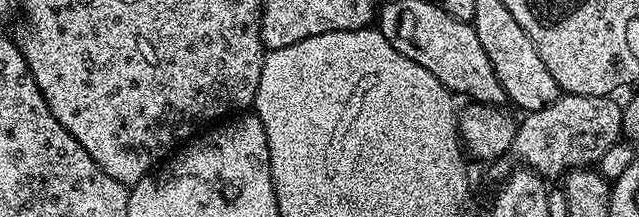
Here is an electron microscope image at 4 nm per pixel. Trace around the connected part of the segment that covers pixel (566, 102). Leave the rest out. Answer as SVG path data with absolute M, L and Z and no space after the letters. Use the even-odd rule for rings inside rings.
M566 93L547 107L534 113L525 113L520 118L517 134L513 140L511 157L521 161L524 168L532 169L542 179L560 178L570 169L584 169L596 166L607 147L618 144L621 137L622 102L608 97L575 95Z

